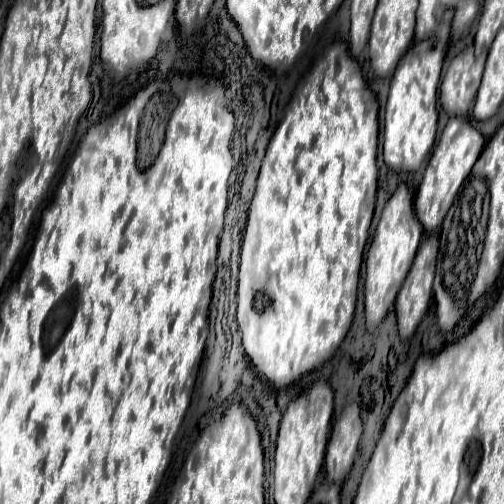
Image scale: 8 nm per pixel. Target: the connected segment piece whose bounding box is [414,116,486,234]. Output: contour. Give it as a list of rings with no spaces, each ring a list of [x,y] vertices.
[[[452,116],[446,124],[446,128],[442,130],[442,136],[428,160],[428,166],[424,170],[424,178],[418,186],[418,192],[416,192],[416,200],[414,200],[414,210],[416,210],[416,216],[420,220],[420,224],[424,226],[424,232],[426,234],[432,234],[432,232],[438,232],[440,226],[442,226],[442,220],[448,212],[448,208],[452,206],[460,186],[464,184],[464,180],[468,178],[476,158],[480,156],[482,148],[484,148],[484,136],[470,124],[468,118],[462,118],[462,116]]]

